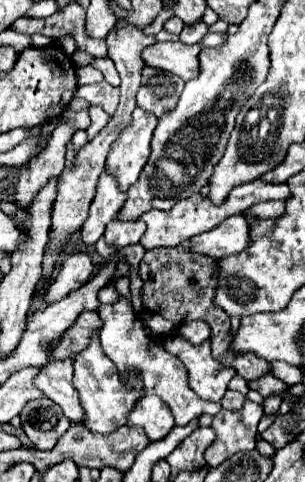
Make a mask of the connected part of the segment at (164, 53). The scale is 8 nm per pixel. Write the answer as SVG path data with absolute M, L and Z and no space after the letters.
M168 41L168 43L156 43L148 49L144 49L142 57L144 57L146 65L170 71L170 73L182 77L184 81L190 81L200 75L198 51L200 51L200 45Z

